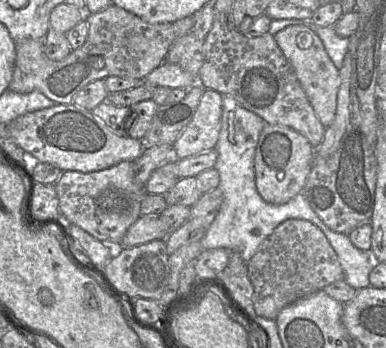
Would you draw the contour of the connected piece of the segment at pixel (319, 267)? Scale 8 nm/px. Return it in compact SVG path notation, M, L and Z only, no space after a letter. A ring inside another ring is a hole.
M288 219L279 224L247 262L253 285L253 305L258 316L276 320L280 311L295 301L344 280L338 257L325 235L307 220Z

